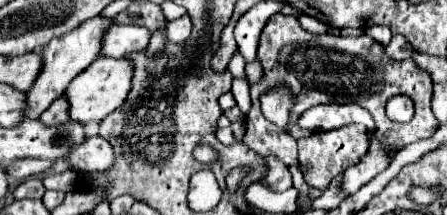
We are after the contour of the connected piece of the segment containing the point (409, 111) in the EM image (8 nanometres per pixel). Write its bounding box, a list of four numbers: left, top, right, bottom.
[386,96,414,122]

